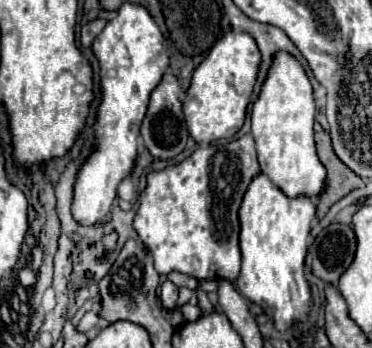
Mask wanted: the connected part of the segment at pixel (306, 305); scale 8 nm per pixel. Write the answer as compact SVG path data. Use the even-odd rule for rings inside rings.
M259 174L249 184L241 202L241 274L237 278L237 290L249 302L263 306L263 312L275 320L277 330L287 330L293 322L305 322L311 310L311 284L305 278L303 264L307 254L307 238L311 232L311 220L315 216L315 204L307 196L285 196L265 174Z

